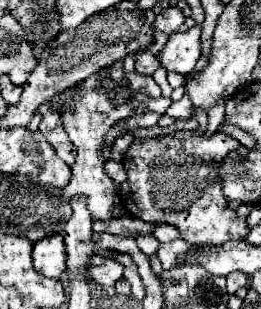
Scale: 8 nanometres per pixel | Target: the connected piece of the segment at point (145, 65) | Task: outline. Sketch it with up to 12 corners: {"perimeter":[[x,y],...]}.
{"perimeter":[[137,51],[135,71],[153,75],[159,59],[149,51]]}

